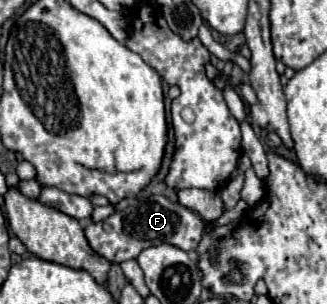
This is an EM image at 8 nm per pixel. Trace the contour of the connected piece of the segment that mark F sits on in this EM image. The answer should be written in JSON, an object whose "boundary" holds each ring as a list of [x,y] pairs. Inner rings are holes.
{"boundary":[[[152,195],[144,201],[132,201],[124,211],[116,211],[104,221],[90,221],[84,233],[90,247],[98,255],[108,259],[110,263],[124,263],[128,259],[136,259],[142,249],[160,243],[170,243],[174,247],[180,247],[182,251],[192,251],[198,247],[204,227],[204,221],[190,209],[182,207],[180,203],[172,203],[162,195]]]}

